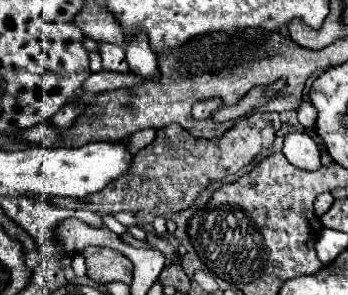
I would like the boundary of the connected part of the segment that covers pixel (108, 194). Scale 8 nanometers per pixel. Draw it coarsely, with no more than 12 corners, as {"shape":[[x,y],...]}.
{"shape":[[276,112],[220,138],[162,128],[132,168],[86,200],[96,214],[166,216],[270,148]]}

